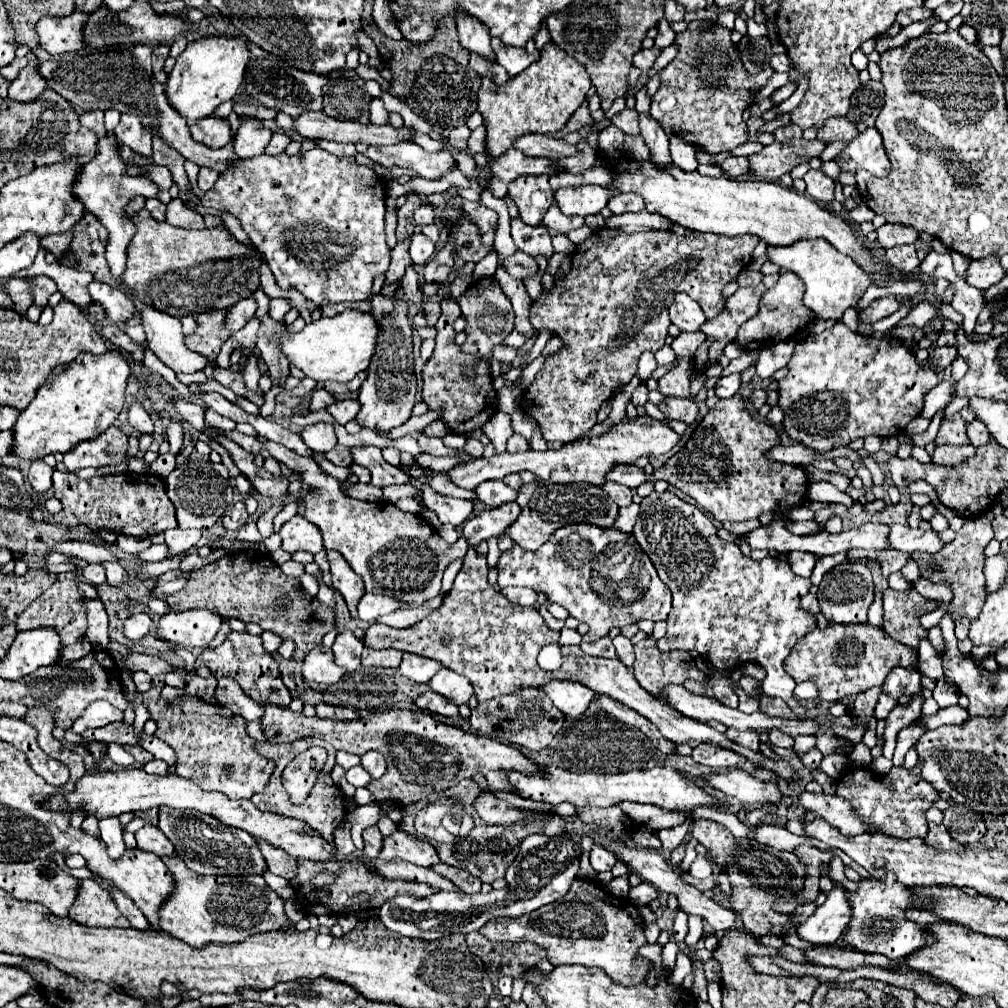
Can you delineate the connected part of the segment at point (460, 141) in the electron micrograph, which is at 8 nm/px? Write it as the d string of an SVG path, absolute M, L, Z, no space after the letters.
M463 124L463 126L457 126L457 128L453 128L453 130L449 132L445 146L451 146L451 148L455 148L455 150L465 150L465 148L467 148L469 134L471 134L471 130L469 130L465 124Z

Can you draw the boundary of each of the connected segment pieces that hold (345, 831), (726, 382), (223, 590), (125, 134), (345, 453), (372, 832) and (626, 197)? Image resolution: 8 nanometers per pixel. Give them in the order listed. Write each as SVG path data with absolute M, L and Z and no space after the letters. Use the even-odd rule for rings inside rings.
M346 821L334 832L334 842L337 847L336 860L345 861L346 857L356 850L351 838L351 824Z
M729 374L729 376L723 376L715 382L715 394L719 398L731 398L739 392L741 388L741 374Z
M253 548L229 552L219 562L193 572L187 586L183 590L167 596L165 602L173 612L183 612L183 610L191 610L191 608L207 608L223 618L255 622L263 630L271 630L277 636L281 636L283 640L293 640L295 642L293 660L303 660L303 656L311 648L321 646L323 636L337 626L335 612L329 606L321 604L317 598L307 596L297 578L285 576L281 572L281 568L271 560L269 554L253 550ZM277 596L289 598L287 614L273 610L271 600L275 600Z
M121 114L121 122L115 128L115 136L123 144L131 146L133 152L139 152L145 158L151 158L151 136L147 136L147 132L143 132L143 124L139 124L139 120L135 120L135 116Z
M334 447L325 453L325 456L337 466L349 466L353 460L351 448L349 447Z
M369 826L363 830L363 840L365 840L365 848L363 848L363 856L365 858L377 858L377 854L381 852L383 846L383 836L379 832L377 826Z
M613 194L609 200L609 210L613 214L641 212L641 210L645 210L645 202L639 194Z

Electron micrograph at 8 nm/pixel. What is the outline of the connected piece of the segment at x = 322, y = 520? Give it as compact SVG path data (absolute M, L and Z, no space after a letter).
M219 429L219 432L226 432L229 438L233 438L237 444L241 444L245 450L253 454L265 450L279 464L301 470L303 482L315 488L303 494L303 502L305 502L303 516L323 532L325 550L339 552L349 562L349 566L363 578L365 592L399 596L401 600L415 600L413 606L419 606L441 592L441 578L449 562L467 554L467 544L463 544L463 538L459 538L457 544L449 546L437 534L437 530L431 528L417 514L403 512L387 502L365 502L365 500L349 498L347 494L341 492L333 476L319 472L319 464L313 458L297 456L295 452L287 450L283 444L259 442L257 436L245 436L237 430Z

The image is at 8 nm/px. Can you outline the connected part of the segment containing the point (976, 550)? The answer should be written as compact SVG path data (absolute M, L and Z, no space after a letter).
M983 512L979 516L967 518L965 526L957 532L957 538L949 544L943 546L943 552L939 552L939 556L927 556L927 560L939 560L939 564L943 564L943 576L923 576L929 578L933 582L951 582L955 598L953 602L947 606L947 612L953 614L953 618L961 618L967 616L969 620L973 620L981 608L983 608L983 600L985 600L985 576L983 576L983 564L985 564L985 546L987 542L993 540L993 512Z

